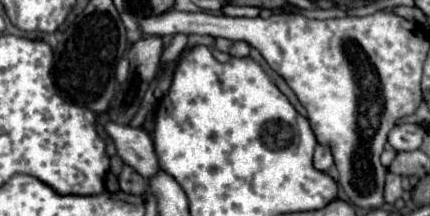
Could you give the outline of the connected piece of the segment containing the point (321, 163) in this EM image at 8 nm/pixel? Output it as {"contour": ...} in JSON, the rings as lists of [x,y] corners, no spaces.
{"contour":[[[317,144],[313,164],[315,164],[317,170],[327,172],[327,170],[333,166],[333,154],[331,154],[331,148],[329,148],[329,146],[323,146],[323,144]]]}

